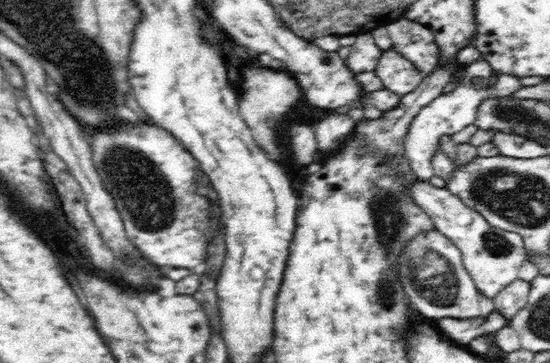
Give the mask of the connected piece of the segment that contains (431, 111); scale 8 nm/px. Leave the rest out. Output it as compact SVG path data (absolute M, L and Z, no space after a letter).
M504 74L500 82L492 86L483 86L481 83L468 82L464 80L454 90L449 93L441 94L436 100L430 102L420 109L420 112L412 119L408 132L404 137L404 154L412 172L418 179L428 181L435 175L431 158L436 151L440 151L439 140L441 136L456 134L466 126L470 126L475 121L477 108L482 100L486 98L508 97L516 90L520 90L523 85L518 77Z

